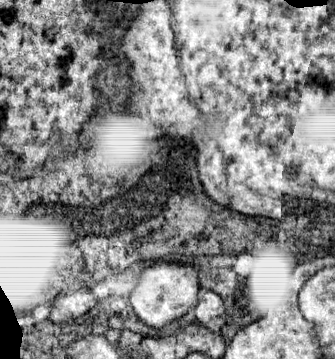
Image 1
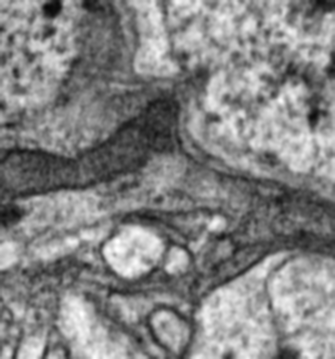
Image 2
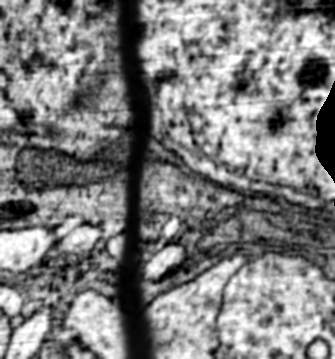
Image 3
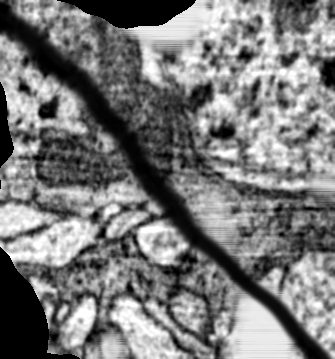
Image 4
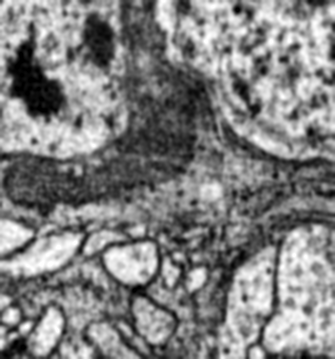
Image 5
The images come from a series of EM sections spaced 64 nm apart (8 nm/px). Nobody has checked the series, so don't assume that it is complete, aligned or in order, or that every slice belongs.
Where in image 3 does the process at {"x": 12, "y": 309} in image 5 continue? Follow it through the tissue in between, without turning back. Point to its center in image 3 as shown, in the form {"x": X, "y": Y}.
{"x": 0, "y": 341}

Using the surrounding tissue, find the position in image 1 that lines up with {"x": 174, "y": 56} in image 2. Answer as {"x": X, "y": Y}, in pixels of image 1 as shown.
{"x": 191, "y": 99}

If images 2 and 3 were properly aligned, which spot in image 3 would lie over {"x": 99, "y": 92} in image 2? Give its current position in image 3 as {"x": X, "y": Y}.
{"x": 111, "y": 90}

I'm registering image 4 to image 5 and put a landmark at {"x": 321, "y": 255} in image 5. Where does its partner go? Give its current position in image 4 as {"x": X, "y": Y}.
{"x": 326, "y": 279}

